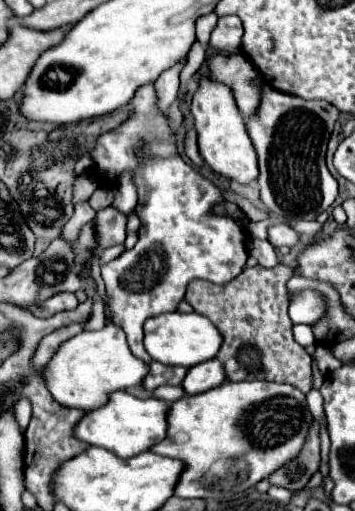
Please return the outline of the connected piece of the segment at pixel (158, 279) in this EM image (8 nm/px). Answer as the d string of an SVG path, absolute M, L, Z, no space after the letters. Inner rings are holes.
M154 82L138 88L134 98L130 100L130 106L132 106L130 118L126 122L122 122L118 128L98 136L94 148L88 152L88 156L94 162L96 178L98 178L100 186L114 186L124 172L130 172L132 180L136 184L136 192L138 192L136 214L140 218L138 242L132 250L124 252L116 260L102 266L102 280L104 280L106 292L110 296L112 322L120 324L124 328L132 354L138 356L140 360L144 360L146 364L150 364L152 358L146 354L146 350L142 346L142 324L146 322L146 318L174 312L184 298L188 282L194 278L210 280L214 284L226 284L232 278L236 278L242 272L242 268L246 266L248 234L230 216L212 212L216 204L226 202L224 194L218 186L214 186L208 178L204 178L198 170L194 170L178 154L176 132L172 132L172 128L168 124L168 114L158 110Z

